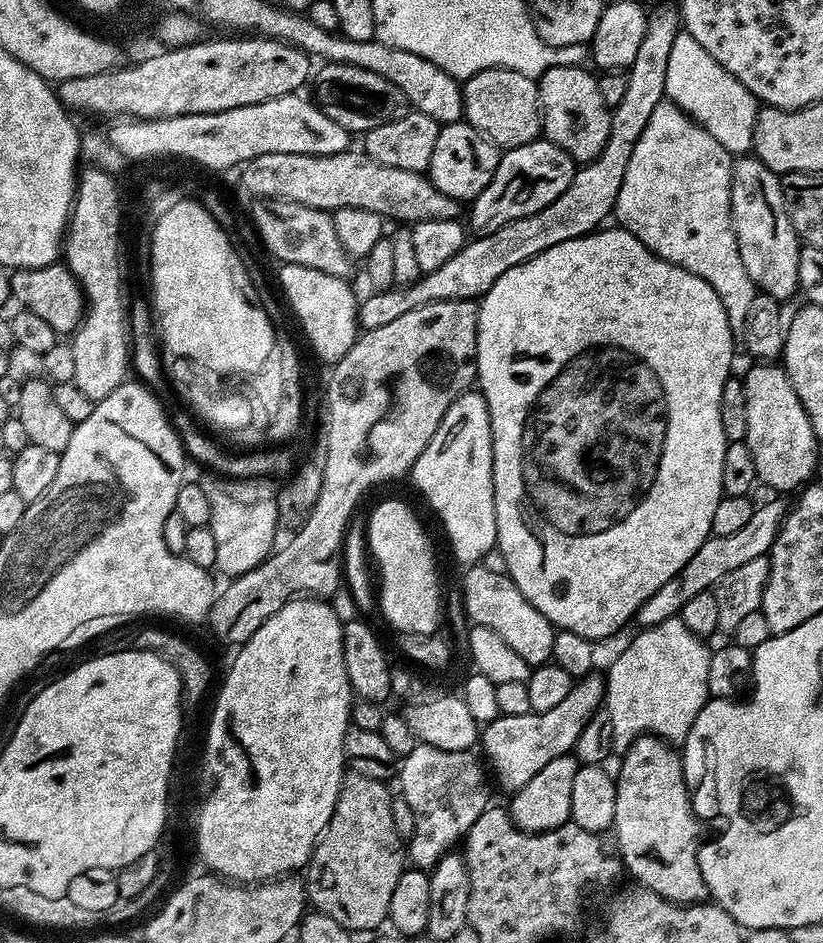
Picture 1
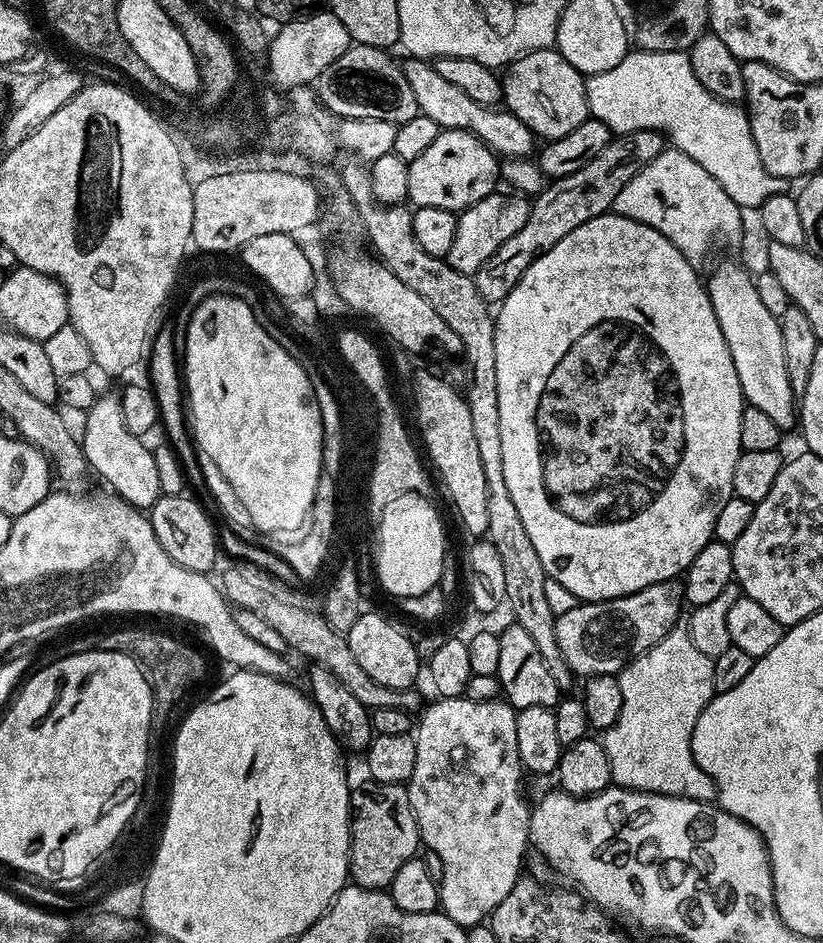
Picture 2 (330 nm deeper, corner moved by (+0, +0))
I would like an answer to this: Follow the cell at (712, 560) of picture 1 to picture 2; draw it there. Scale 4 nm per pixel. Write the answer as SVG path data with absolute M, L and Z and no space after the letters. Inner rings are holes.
M667 580L654 586L646 586L646 590L638 590L629 596L614 598L613 600L594 600L591 602L578 602L572 610L556 618L556 637L558 650L562 650L562 658L570 666L570 670L577 677L590 676L616 676L630 661L650 651L656 643L671 628L677 627L682 605L682 588L676 580Z

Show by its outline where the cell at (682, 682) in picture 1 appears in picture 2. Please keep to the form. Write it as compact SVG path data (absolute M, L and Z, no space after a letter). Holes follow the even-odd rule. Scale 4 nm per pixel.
M687 627L671 628L648 652L636 657L619 672L622 686L622 714L618 722L603 733L602 743L606 758L610 762L612 784L618 788L629 788L635 792L653 792L663 796L681 796L698 802L713 803L716 800L714 778L694 762L692 735L694 726L704 707L714 695L713 657L702 654L694 642L690 642Z

